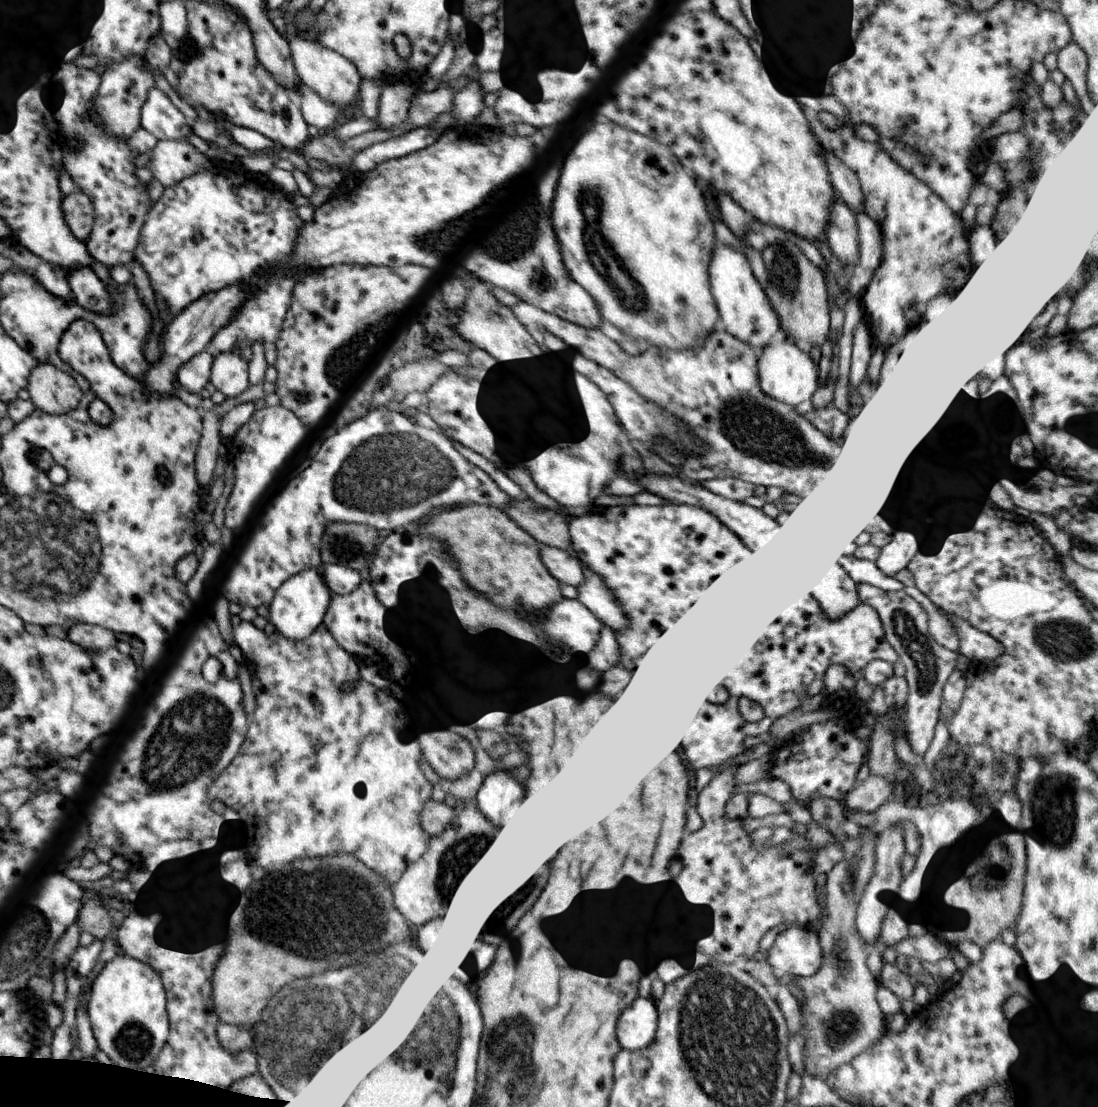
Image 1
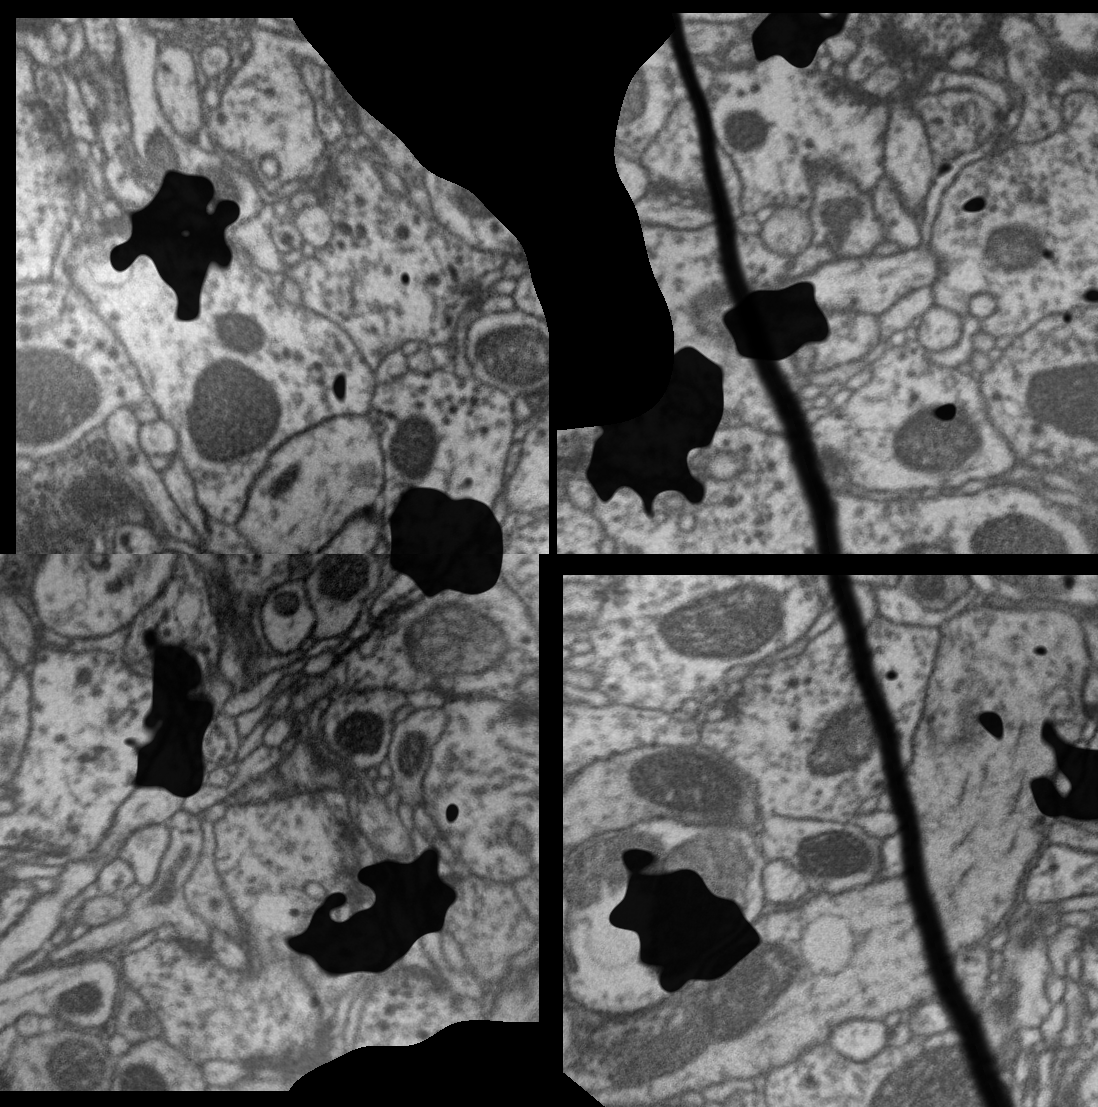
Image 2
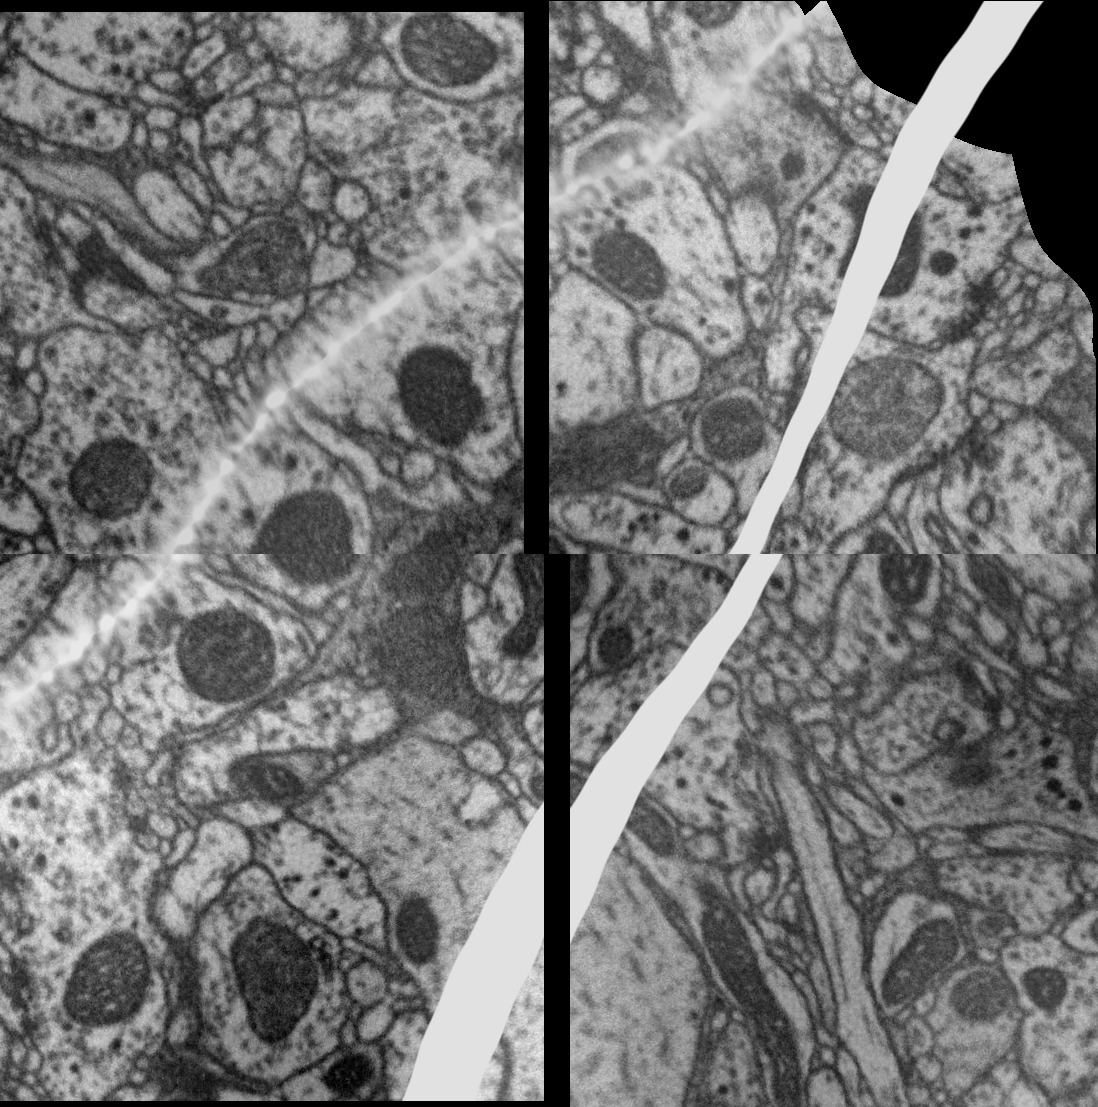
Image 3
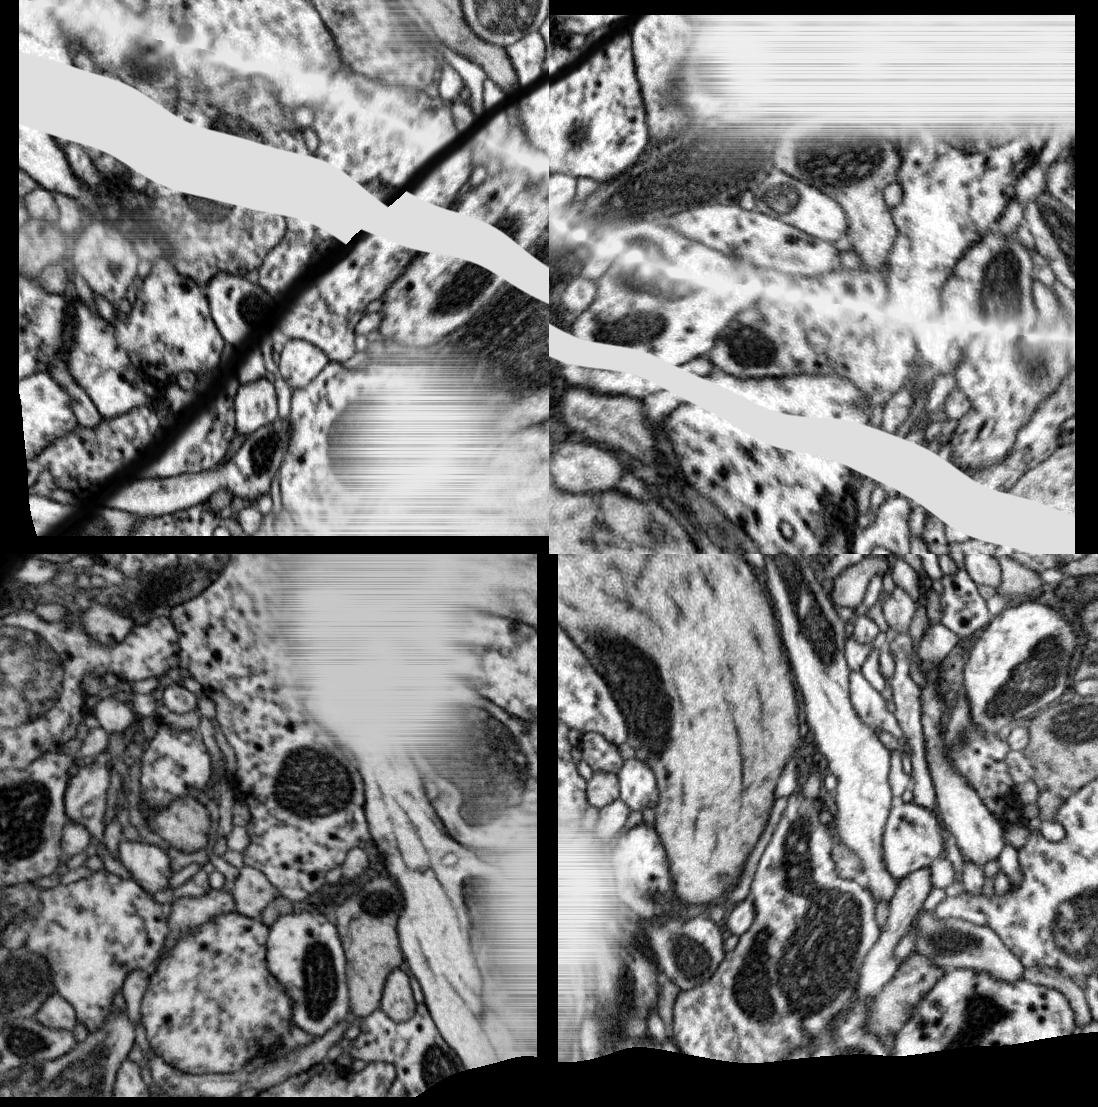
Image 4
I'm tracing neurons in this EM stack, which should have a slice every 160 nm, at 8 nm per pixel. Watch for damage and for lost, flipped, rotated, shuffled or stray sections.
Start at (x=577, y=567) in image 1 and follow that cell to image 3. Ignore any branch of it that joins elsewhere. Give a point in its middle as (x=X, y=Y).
(x=480, y=753)

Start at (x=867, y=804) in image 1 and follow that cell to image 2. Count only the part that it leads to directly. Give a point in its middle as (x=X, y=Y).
(x=161, y=904)

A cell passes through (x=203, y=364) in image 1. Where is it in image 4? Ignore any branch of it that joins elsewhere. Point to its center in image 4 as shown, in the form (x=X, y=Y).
(x=258, y=404)

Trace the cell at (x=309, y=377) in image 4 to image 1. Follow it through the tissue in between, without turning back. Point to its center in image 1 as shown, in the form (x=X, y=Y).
(x=230, y=373)

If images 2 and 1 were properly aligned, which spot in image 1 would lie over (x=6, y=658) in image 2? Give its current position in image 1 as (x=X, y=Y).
(x=542, y=540)

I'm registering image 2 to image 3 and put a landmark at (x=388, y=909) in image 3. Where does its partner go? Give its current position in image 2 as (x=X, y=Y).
(x=913, y=754)

